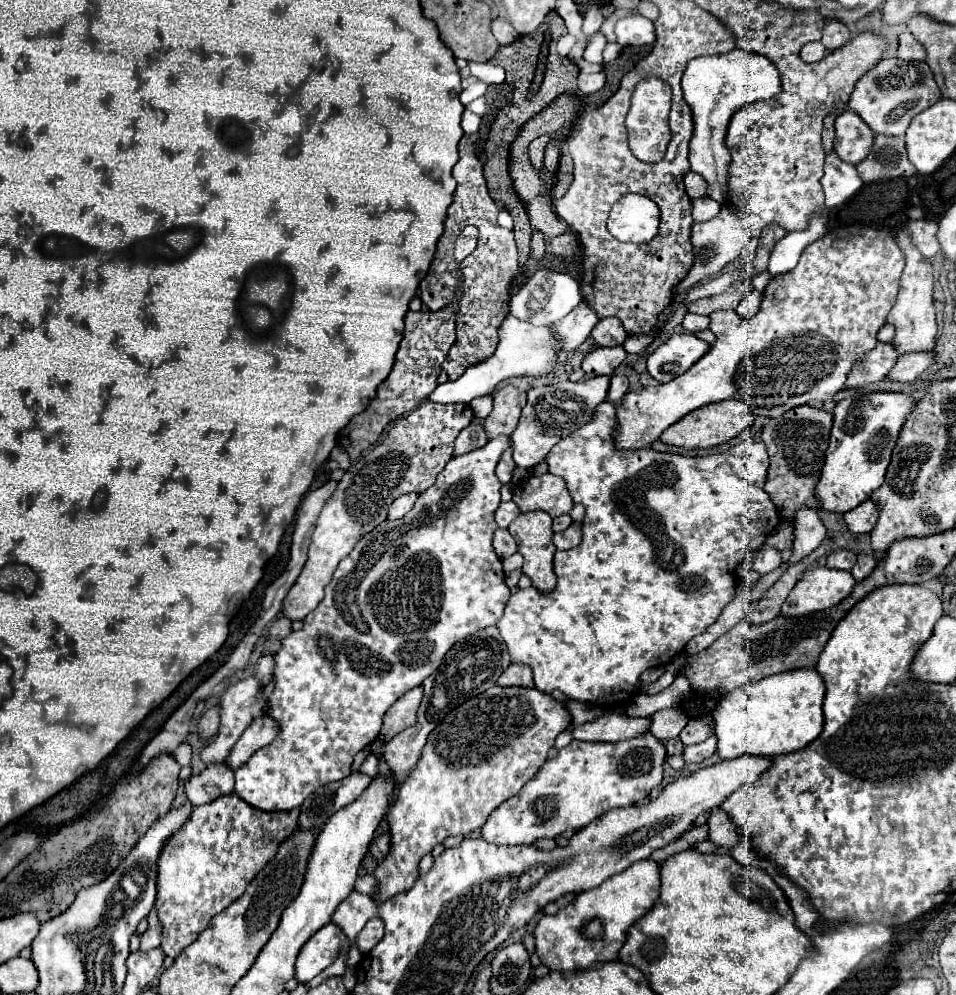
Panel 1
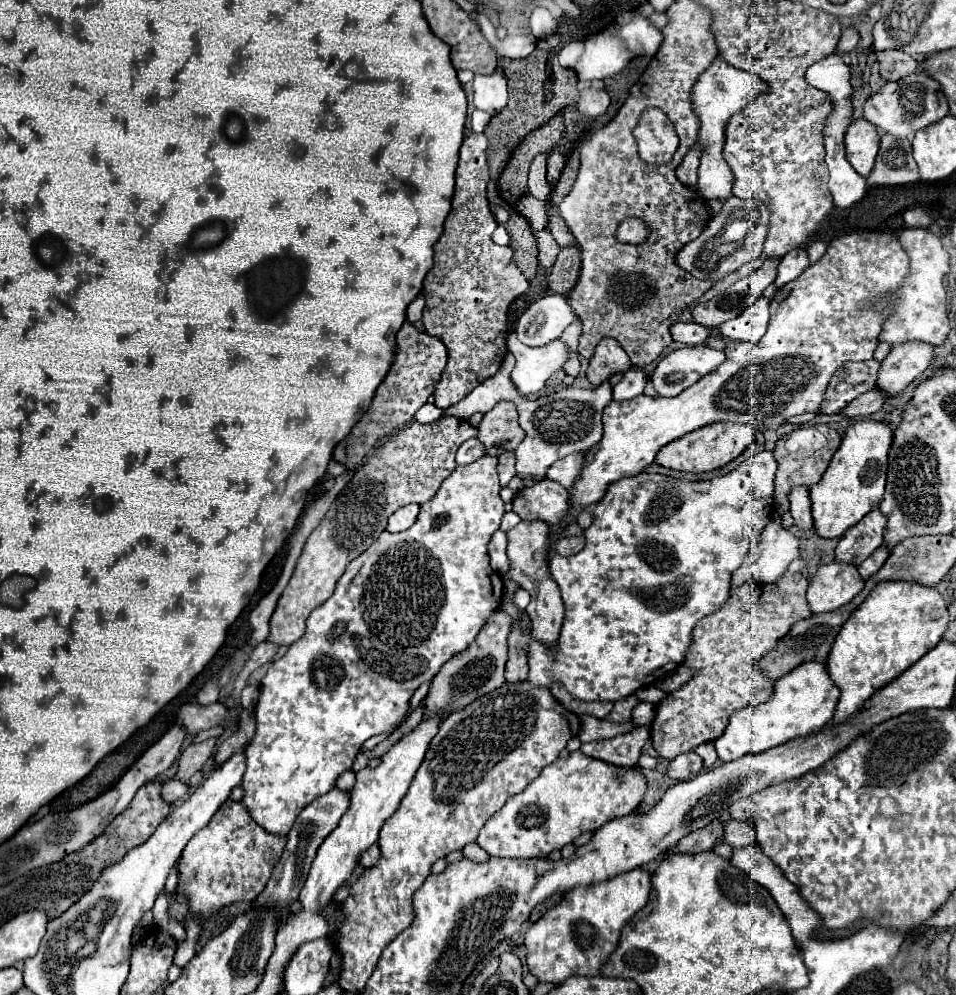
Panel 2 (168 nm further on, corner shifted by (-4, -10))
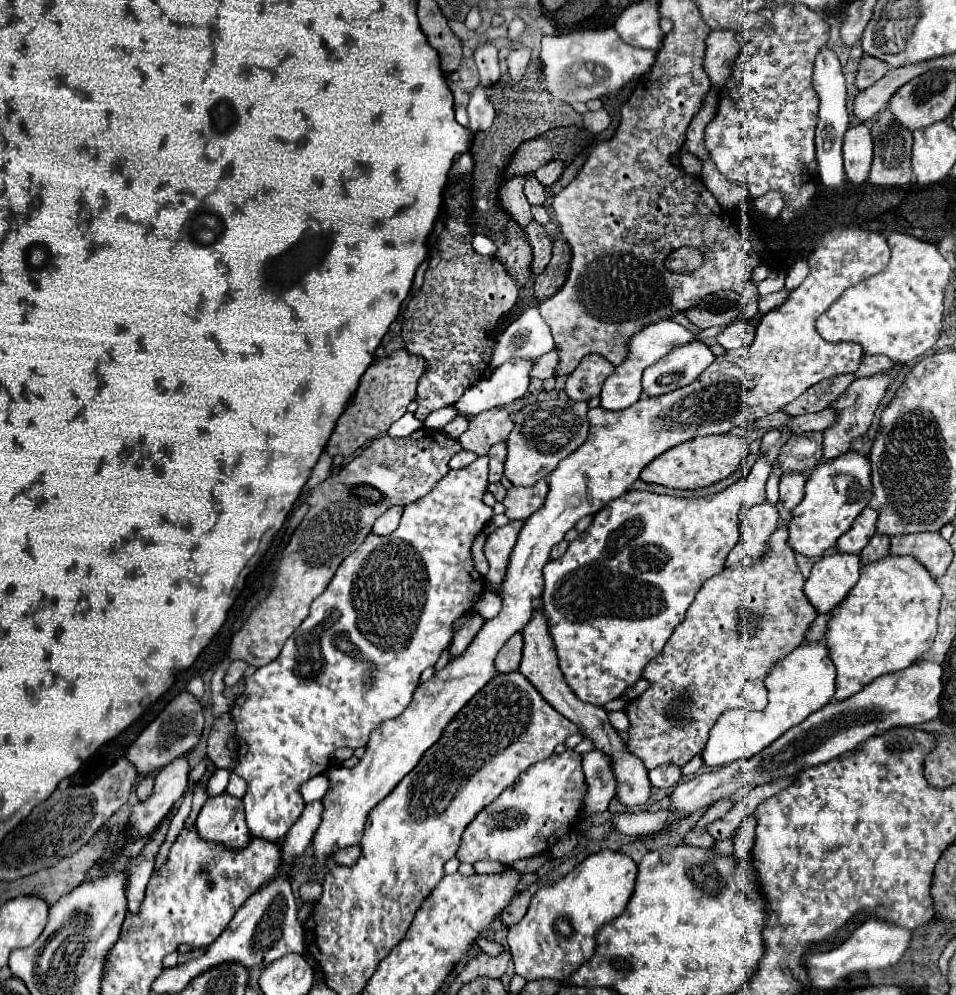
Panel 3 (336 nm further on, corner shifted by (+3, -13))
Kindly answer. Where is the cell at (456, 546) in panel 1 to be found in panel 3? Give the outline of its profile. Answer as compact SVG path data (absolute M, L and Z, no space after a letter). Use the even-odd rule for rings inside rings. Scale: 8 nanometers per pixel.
M486 456L476 458L466 468L450 470L424 498L420 498L414 504L408 504L404 508L402 522L400 522L398 530L394 530L390 536L368 534L368 538L362 542L362 546L356 552L352 552L338 566L332 582L328 584L324 594L320 594L312 602L308 618L286 640L280 656L276 660L272 660L270 664L260 666L252 676L246 678L246 690L236 700L236 704L232 708L232 718L236 722L236 742L238 742L238 764L236 764L234 772L248 782L248 790L246 790L242 802L244 802L244 808L246 808L246 822L248 822L248 828L250 828L252 836L274 842L274 844L282 842L284 834L300 818L300 814L306 806L306 802L302 800L302 794L300 794L300 786L304 782L312 780L314 776L320 776L322 772L328 770L330 756L332 756L334 750L344 748L344 746L350 746L350 748L366 746L368 740L370 740L370 734L384 720L398 718L408 708L408 704L412 702L412 694L418 686L420 674L426 668L432 668L438 662L440 654L450 646L452 636L454 636L454 622L458 618L462 618L466 612L470 612L474 608L474 604L480 600L480 594L484 594L484 578L476 572L474 560L472 560L472 544L474 544L474 538L484 530L484 526L494 516L494 510L482 502L486 492L488 492L488 458Z

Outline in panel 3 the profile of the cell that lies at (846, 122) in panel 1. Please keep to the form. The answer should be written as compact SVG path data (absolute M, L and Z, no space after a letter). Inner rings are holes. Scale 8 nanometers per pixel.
M866 124L852 126L844 136L844 168L854 184L862 184L872 164L872 136Z

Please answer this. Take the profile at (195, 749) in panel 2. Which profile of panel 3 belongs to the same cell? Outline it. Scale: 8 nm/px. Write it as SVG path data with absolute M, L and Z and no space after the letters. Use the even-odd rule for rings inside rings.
M184 756L176 758L158 772L152 798L138 802L130 814L130 836L134 840L150 834L168 814L172 804L182 798L184 788L188 786L188 772L190 764Z

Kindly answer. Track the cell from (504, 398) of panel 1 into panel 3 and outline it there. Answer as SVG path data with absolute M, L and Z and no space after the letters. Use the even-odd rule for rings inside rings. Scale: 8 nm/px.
M492 408L472 416L468 430L458 440L464 450L472 450L478 456L486 456L494 444L506 442L508 434L512 432L512 426L514 424L508 410Z

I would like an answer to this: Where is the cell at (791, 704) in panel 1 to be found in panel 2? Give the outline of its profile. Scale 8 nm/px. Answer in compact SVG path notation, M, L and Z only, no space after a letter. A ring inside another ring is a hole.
M801 663L795 671L789 671L783 679L775 681L775 693L767 703L745 707L731 715L725 733L713 741L717 755L727 763L745 753L763 753L791 739L815 733L831 721L837 701L839 687L831 681L825 663Z

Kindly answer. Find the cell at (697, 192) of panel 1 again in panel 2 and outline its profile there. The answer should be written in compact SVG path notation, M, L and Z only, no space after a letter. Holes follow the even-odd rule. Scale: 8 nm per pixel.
M695 143L695 147L687 151L687 155L683 157L683 163L677 167L677 179L691 189L695 189L695 183L697 183L697 163L699 163L701 151L703 151L703 145Z

